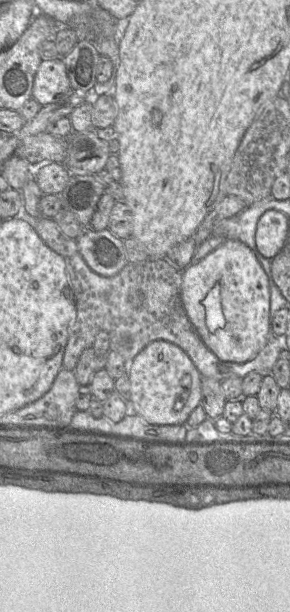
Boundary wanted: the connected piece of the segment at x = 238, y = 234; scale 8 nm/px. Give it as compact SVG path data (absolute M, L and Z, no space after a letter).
M252 204L233 216L227 239L240 240L254 253L259 253L255 242L256 226L260 216L267 210L267 205Z

